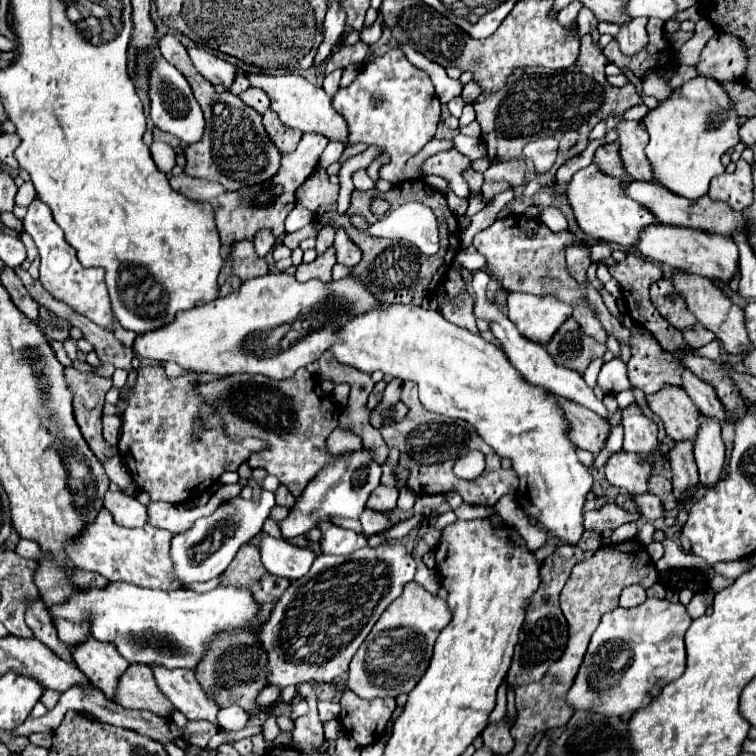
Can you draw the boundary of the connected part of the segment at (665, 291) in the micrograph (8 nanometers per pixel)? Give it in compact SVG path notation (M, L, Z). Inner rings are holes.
M661 279L651 285L651 301L659 309L659 313L677 329L685 329L693 325L697 319L689 313L685 299L677 293L673 281Z

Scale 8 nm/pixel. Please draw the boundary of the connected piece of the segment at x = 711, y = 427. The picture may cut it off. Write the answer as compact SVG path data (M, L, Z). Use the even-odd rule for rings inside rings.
M701 415L701 429L693 447L701 485L707 489L717 487L725 467L725 445L721 439L721 425Z

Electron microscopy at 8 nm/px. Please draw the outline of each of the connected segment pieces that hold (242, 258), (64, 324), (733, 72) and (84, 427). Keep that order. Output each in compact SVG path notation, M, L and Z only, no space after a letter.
M253 241L235 243L233 245L233 259L235 259L233 273L239 275L243 281L259 277L259 275L265 275L269 271L267 261L255 253Z
M41 307L39 309L39 319L37 319L37 325L41 327L41 331L49 337L49 339L55 339L55 341L65 341L69 339L69 331L71 331L71 323L57 317L55 313L51 313L49 309Z
M719 33L709 39L697 65L701 75L717 81L741 81L745 67L747 55L741 41L727 33Z
M65 369L65 379L69 381L69 389L73 389L73 409L75 409L75 419L77 425L89 445L89 449L97 455L99 461L105 461L115 455L115 449L105 443L101 435L101 415L103 415L103 403L105 403L105 393L111 389L111 379L105 377L93 377L93 375L83 375L77 369Z

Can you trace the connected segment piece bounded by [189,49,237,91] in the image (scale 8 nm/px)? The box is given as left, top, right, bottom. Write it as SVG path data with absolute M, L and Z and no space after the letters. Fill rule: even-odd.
M189 49L189 57L205 79L209 79L213 85L225 87L225 91L231 89L235 75L237 75L235 65L231 65L229 61L223 61L211 53L201 53L199 49Z

